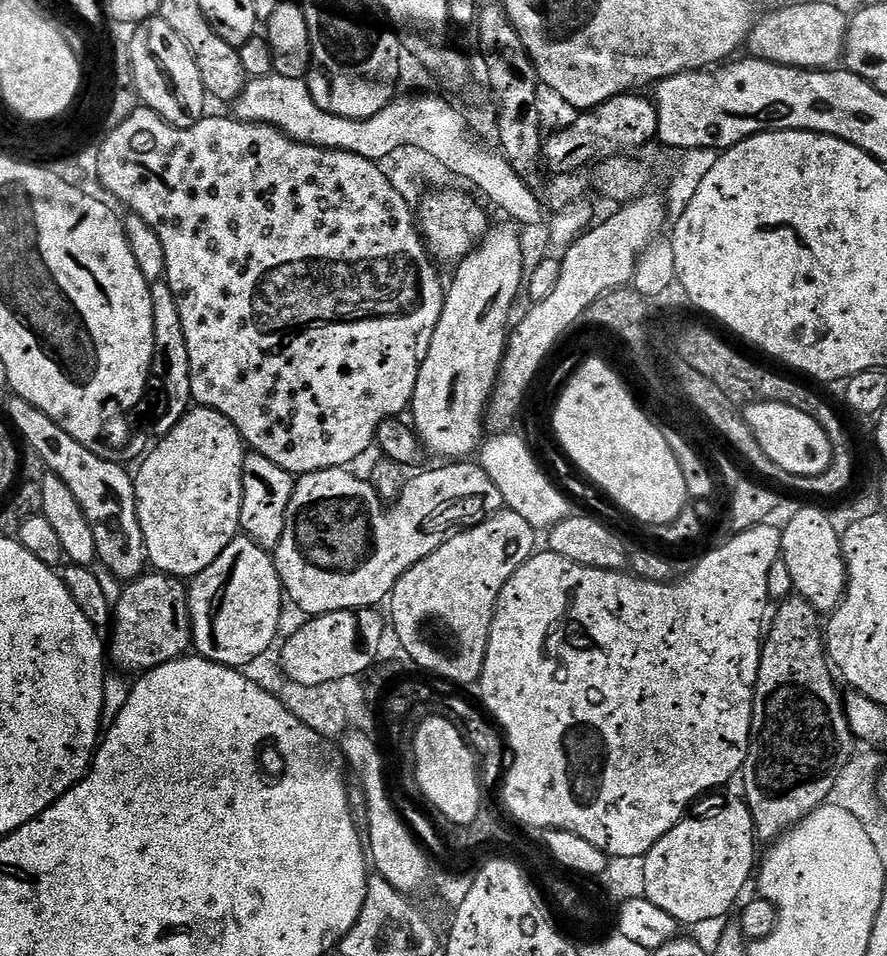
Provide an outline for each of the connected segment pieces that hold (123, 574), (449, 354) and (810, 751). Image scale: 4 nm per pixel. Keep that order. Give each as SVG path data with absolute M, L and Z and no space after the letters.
M13 395L11 399L8 404L9 418L7 417L11 427L23 443L25 440L40 455L41 462L48 467L47 471L62 478L62 482L70 486L74 498L78 498L78 506L82 506L82 514L86 514L86 522L90 522L90 530L94 530L94 542L98 546L97 561L101 565L104 563L112 571L109 573L121 582L131 582L144 575L148 551L142 538L142 526L138 522L133 473L127 472L123 463L115 464L114 461L99 456L99 451L70 438L70 434L66 434L66 430L62 430L58 422L42 414L42 410L38 410L30 402L17 395Z
M489 227L480 244L455 267L457 270L452 276L452 284L450 280L446 288L442 318L438 318L434 338L430 338L430 350L422 362L412 395L411 427L427 451L429 448L434 455L444 456L440 458L448 462L460 462L471 457L468 455L472 451L473 455L481 447L486 436L486 413L498 383L504 350L508 347L512 307L515 306L516 299L522 296L522 289L526 284L524 248L520 245L519 234L515 232L517 229L512 228Z
M795 594L779 601L771 613L760 649L760 669L752 703L752 729L742 769L742 796L752 811L752 827L761 841L771 841L825 803L838 772L854 755L854 737L844 714L842 692L836 689L832 676L834 672L826 655L821 613Z

